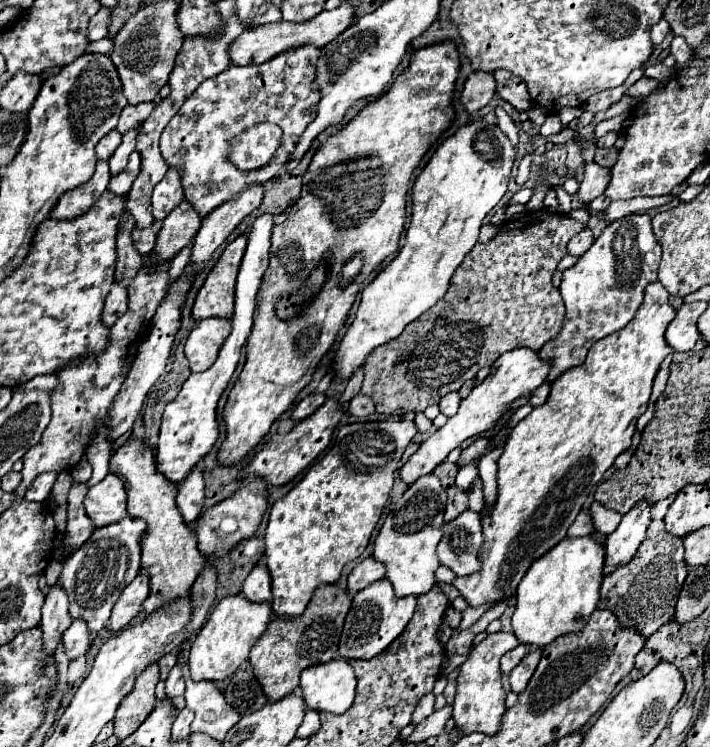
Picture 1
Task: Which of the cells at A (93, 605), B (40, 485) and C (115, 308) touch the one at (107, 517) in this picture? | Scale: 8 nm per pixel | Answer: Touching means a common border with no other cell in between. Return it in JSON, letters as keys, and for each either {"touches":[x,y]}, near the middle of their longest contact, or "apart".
{"A":{"touches":[111,522]},"B":"apart","C":"apart"}

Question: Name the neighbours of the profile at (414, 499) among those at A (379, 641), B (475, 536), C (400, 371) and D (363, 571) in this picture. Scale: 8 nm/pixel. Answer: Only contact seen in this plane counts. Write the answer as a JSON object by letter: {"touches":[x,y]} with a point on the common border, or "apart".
{"A":{"touches":[394,591]},"B":{"touches":[437,544]},"C":"apart","D":{"touches":[382,564]}}

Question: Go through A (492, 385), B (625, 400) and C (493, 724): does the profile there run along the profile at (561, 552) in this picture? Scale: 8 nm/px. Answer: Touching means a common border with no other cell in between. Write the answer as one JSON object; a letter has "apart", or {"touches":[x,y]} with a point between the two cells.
{"A":"apart","B":{"touches":[535,560]},"C":{"touches":[517,637]}}

